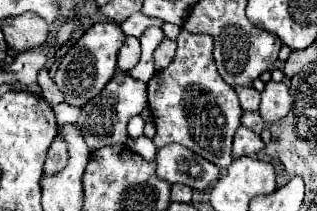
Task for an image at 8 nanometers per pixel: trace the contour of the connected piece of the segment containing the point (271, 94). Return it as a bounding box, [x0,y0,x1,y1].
[260,81,292,125]

